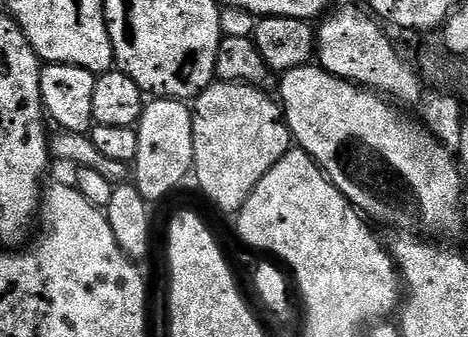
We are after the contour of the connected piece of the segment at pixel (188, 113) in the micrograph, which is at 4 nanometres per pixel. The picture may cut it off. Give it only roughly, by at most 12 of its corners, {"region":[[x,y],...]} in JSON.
{"region":[[153,98],[132,179],[150,202],[193,170],[193,109]]}

